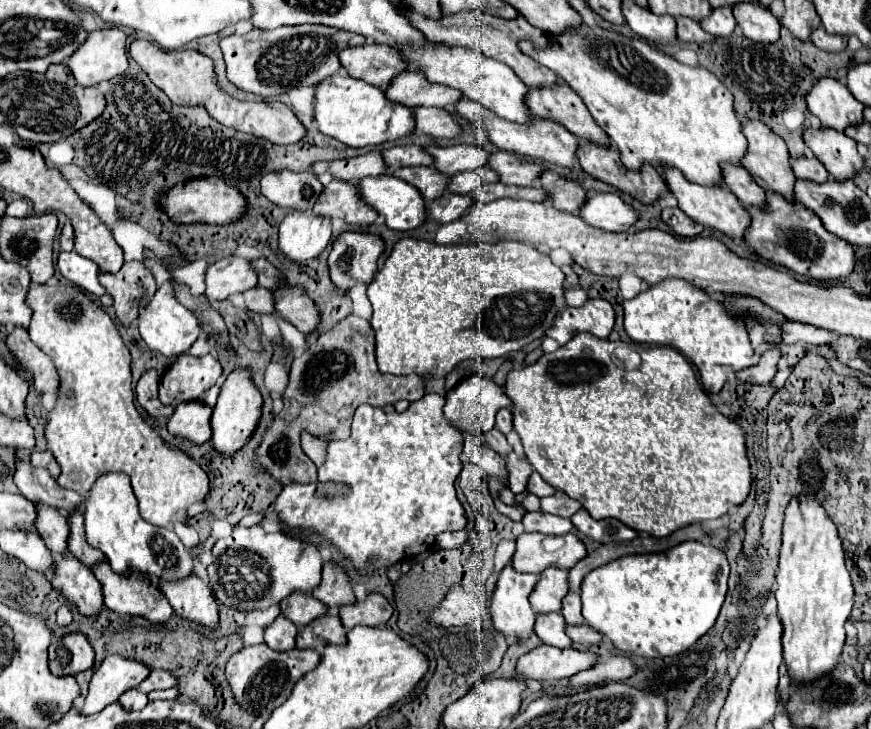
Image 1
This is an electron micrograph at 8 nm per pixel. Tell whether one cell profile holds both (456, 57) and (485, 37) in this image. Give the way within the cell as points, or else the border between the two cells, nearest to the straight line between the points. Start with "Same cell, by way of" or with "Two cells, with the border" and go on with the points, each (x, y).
Two cells, with the border (434, 45), (451, 43), (452, 46), (479, 50), (490, 58), (495, 58), (498, 62), (503, 62), (506, 66), (509, 66), (520, 80)

